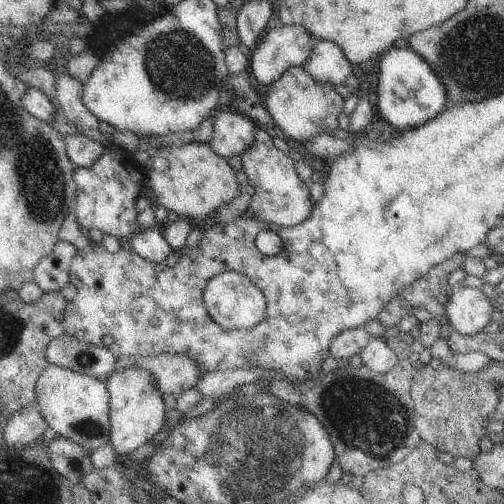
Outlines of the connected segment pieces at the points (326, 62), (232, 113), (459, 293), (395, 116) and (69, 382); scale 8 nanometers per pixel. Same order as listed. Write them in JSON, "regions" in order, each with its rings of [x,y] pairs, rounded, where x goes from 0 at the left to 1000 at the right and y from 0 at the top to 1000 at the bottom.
{"regions":[[[[639,79],[603,127],[603,143],[631,163],[679,169],[698,145],[700,127],[663,83]]],[[[437,216],[425,226],[425,266],[417,274],[417,298],[452,317],[480,308],[500,288],[504,262],[516,254],[516,248],[510,250],[468,218]]],[[[907,571],[885,599],[881,627],[901,657],[948,663],[976,637],[976,597],[952,571]]],[[[778,93],[760,111],[750,143],[750,220],[758,234],[802,266],[815,256],[839,250],[869,232],[885,210],[885,175],[853,127],[829,111],[817,95]]],[[[99,724],[73,756],[69,778],[75,813],[97,849],[117,867],[131,869],[179,897],[218,879],[216,784],[204,754],[159,742],[139,730]]]]}

